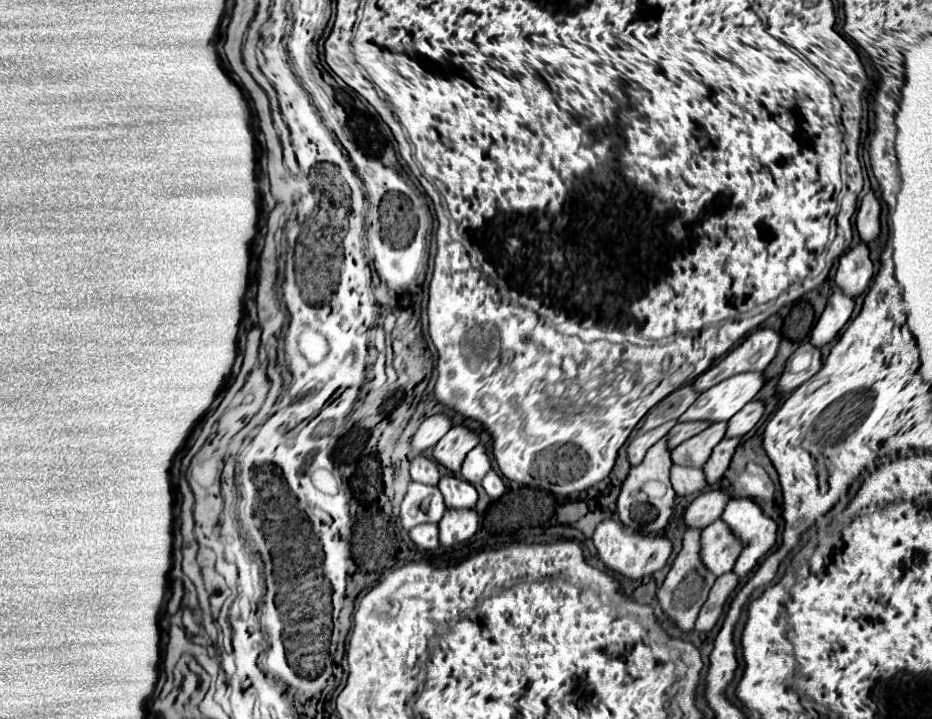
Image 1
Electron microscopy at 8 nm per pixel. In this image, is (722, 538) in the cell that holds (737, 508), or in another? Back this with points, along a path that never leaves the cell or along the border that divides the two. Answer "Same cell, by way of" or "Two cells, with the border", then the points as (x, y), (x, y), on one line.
Two cells, with the border (720, 518), (741, 541), (742, 550), (734, 563), (732, 572)

